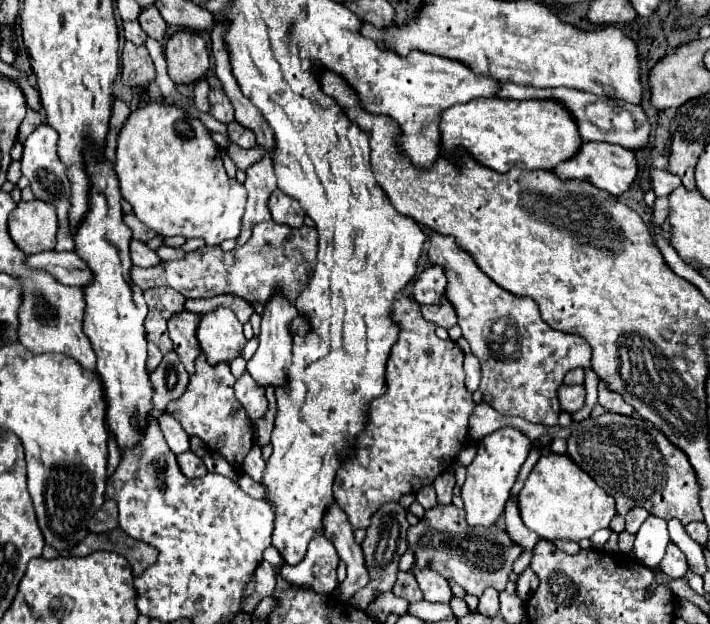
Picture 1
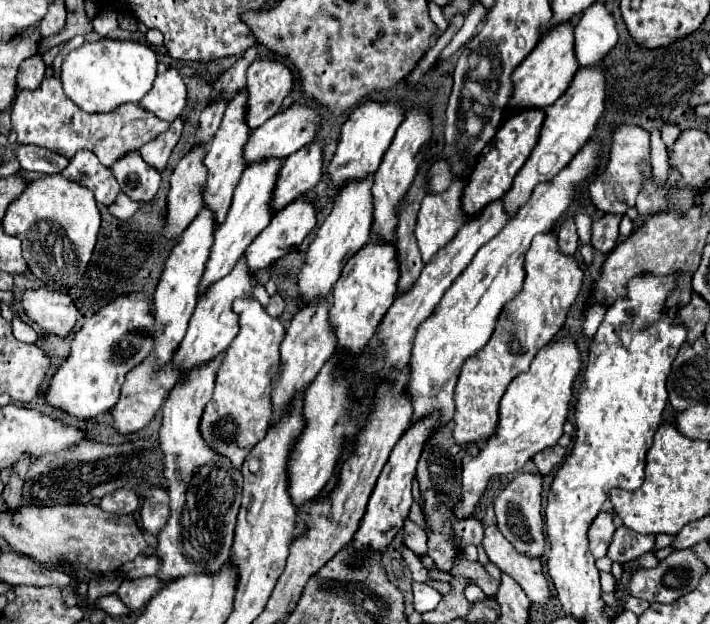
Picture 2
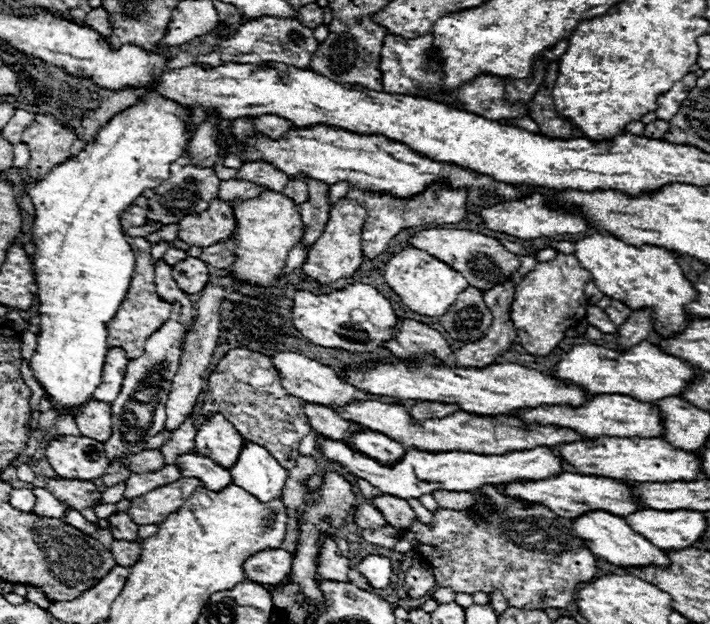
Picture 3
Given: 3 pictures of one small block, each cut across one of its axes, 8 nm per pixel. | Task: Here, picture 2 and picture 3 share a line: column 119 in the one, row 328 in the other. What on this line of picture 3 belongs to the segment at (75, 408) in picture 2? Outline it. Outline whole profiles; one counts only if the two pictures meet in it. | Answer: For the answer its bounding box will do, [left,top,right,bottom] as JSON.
[292,284,398,352]

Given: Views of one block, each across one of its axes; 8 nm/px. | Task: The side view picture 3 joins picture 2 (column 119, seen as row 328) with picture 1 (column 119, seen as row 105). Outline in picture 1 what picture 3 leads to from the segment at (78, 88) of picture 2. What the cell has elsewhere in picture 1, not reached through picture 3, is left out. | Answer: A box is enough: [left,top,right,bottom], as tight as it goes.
[116,102,246,246]

